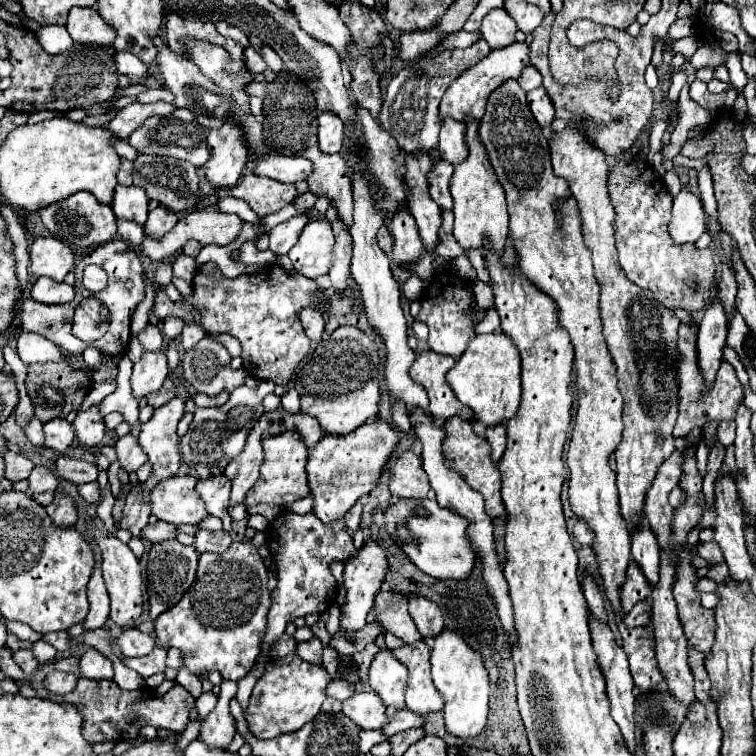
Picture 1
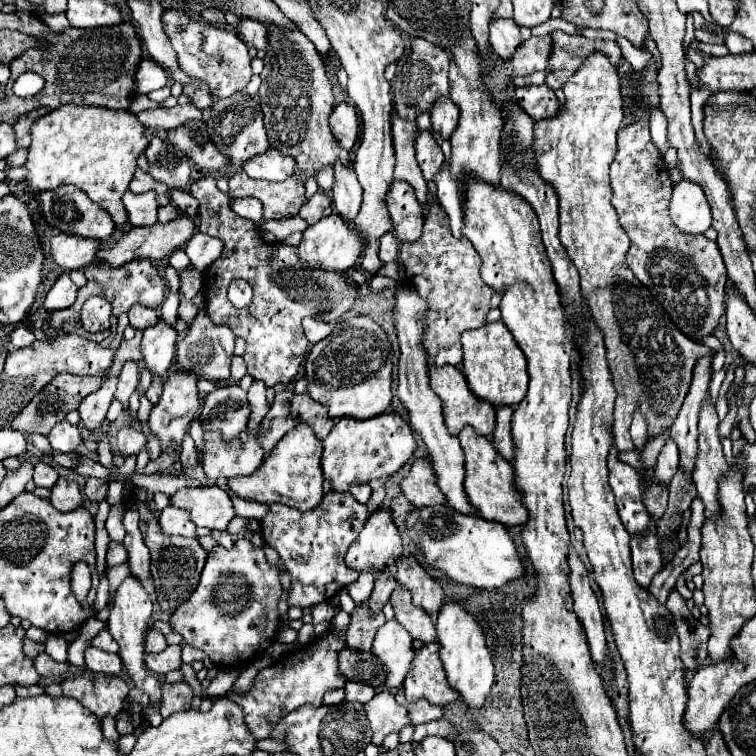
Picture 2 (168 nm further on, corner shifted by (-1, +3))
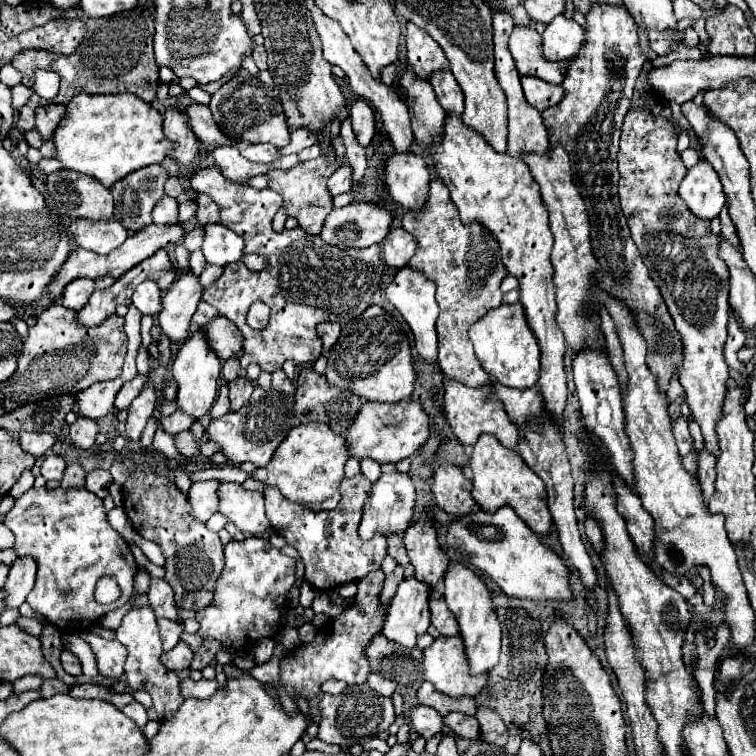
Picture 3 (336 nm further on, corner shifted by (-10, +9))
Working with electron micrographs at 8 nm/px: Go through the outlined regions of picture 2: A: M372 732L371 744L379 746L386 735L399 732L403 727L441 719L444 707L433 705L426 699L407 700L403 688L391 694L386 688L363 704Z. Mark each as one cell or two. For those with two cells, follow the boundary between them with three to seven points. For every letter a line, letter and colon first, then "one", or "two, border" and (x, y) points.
A: two, border (394, 694), (393, 698), (407, 710), (407, 719), (410, 723)

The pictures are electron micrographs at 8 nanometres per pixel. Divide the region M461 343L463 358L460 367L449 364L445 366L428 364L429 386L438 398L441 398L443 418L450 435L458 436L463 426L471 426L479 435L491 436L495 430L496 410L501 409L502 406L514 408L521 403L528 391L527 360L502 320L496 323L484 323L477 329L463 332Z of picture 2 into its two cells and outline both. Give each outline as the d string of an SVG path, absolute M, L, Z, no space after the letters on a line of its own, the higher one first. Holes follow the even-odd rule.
M499 320L465 331L461 334L461 343L463 358L459 370L473 396L490 403L496 410L519 405L528 391L527 360L505 323Z
M429 363L428 382L431 390L436 393L438 398L441 398L443 418L450 435L458 436L463 426L473 427L479 435L491 436L493 434L495 430L496 409L490 403L481 402L481 400L473 396L459 367L449 364L437 366Z

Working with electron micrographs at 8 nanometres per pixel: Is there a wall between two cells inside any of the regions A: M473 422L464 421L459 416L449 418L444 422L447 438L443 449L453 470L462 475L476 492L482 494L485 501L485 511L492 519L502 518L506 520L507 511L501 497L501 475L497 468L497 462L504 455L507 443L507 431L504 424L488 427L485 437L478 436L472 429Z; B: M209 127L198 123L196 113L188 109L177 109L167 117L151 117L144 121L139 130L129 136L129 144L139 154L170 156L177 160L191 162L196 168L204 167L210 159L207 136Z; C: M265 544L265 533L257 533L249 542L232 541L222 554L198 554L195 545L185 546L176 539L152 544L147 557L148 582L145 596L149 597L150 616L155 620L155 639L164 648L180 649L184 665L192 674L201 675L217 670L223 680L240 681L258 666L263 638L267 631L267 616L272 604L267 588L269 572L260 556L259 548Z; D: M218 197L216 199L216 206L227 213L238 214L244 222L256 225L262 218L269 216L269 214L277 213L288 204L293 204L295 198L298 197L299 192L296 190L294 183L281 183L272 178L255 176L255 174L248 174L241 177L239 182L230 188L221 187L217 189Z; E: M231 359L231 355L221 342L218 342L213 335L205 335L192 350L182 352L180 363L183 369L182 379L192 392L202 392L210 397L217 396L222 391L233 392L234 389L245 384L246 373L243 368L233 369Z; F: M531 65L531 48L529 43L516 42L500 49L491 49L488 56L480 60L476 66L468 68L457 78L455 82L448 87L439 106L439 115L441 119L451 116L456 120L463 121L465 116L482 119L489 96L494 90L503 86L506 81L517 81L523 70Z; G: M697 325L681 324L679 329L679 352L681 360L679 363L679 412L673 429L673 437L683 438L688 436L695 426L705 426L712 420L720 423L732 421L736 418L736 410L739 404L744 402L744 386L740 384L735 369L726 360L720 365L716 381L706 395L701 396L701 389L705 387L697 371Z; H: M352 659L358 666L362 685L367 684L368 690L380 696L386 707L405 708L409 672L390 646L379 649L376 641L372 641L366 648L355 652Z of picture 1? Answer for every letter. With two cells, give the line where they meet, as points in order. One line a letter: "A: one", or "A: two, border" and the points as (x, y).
A: two, border (484, 437), (487, 439), (490, 447), (490, 456), (496, 463)
B: one
C: two, border (199, 554), (195, 577), (191, 586), (176, 603), (166, 609), (155, 620)
D: two, border (218, 197), (225, 195), (240, 197), (261, 218)
E: one
F: one
G: one
H: two, border (379, 649), (370, 662), (367, 683)

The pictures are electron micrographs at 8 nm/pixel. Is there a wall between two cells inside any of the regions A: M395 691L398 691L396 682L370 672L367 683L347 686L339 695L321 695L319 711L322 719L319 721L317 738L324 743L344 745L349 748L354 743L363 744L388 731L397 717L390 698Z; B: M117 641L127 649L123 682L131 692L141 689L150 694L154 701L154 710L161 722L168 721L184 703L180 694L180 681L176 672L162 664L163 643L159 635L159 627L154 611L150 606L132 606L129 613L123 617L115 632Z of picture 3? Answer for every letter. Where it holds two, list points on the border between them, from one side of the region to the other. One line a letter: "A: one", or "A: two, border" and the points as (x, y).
A: two, border (367, 683), (379, 694), (389, 697)
B: one

